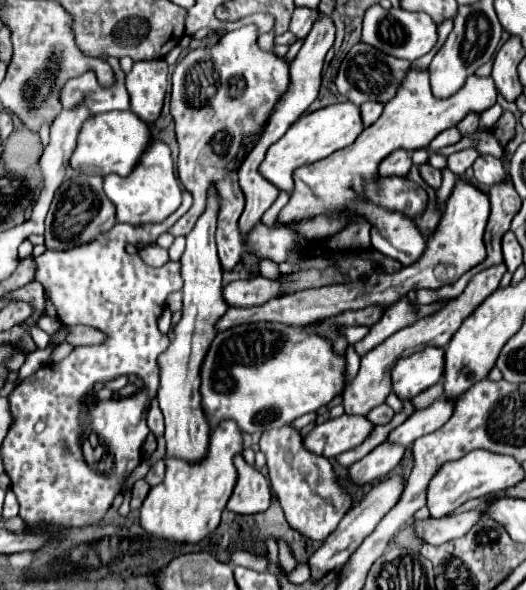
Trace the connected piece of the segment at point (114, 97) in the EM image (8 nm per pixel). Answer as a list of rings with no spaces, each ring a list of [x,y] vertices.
[[[108,58],[108,64],[112,66],[116,76],[112,86],[100,86],[94,70],[88,70],[64,84],[64,88],[60,90],[62,106],[74,108],[76,104],[86,102],[92,116],[110,110],[130,110],[130,96],[124,86],[124,72],[120,70],[116,58]]]

